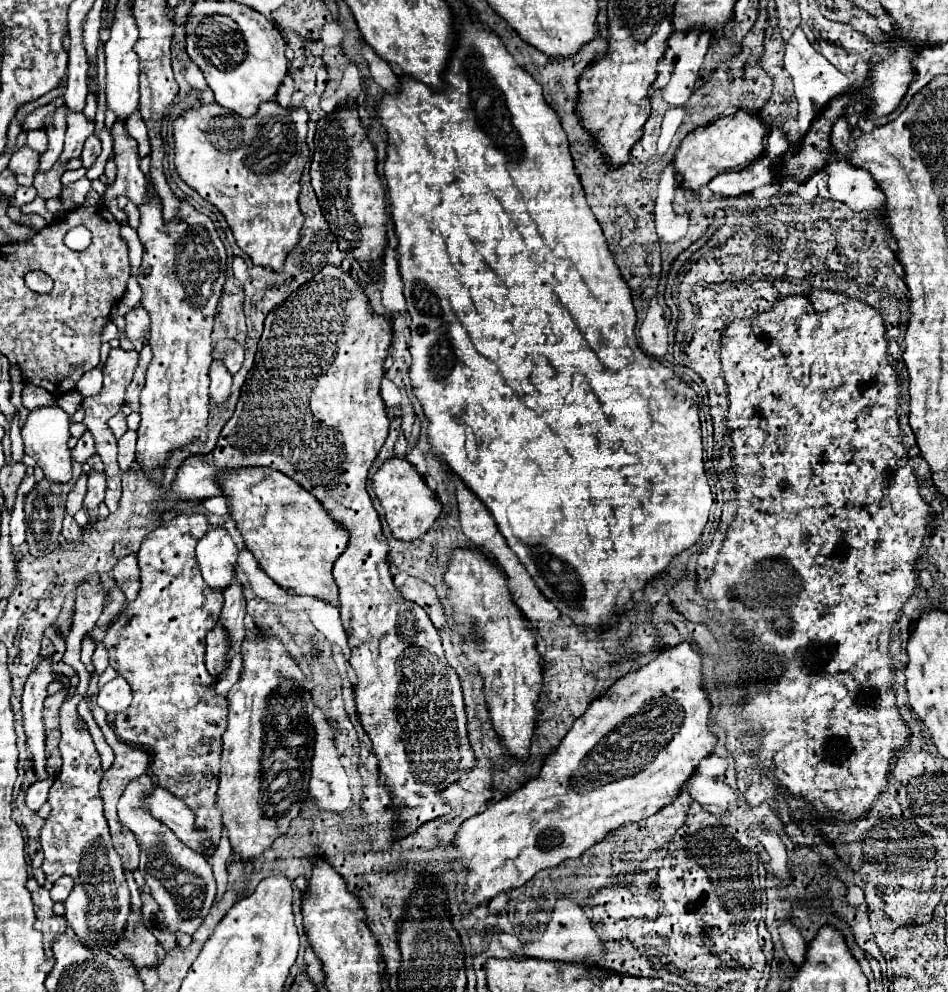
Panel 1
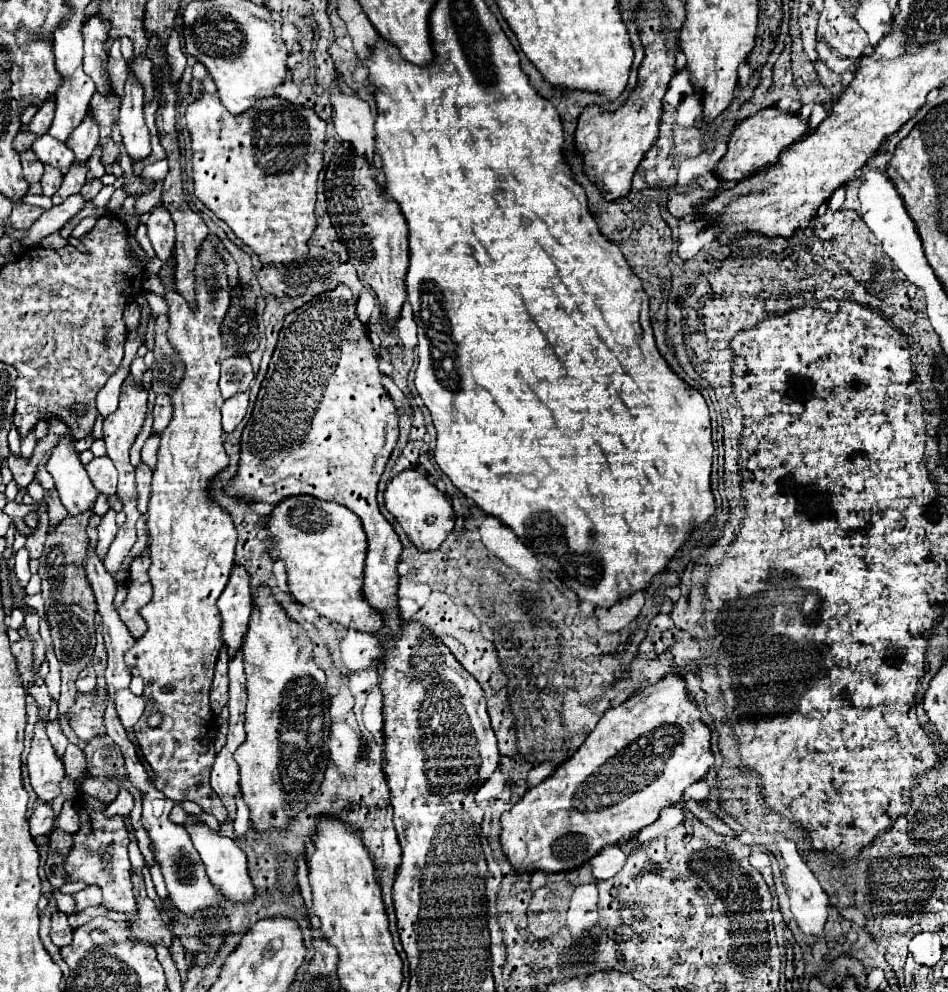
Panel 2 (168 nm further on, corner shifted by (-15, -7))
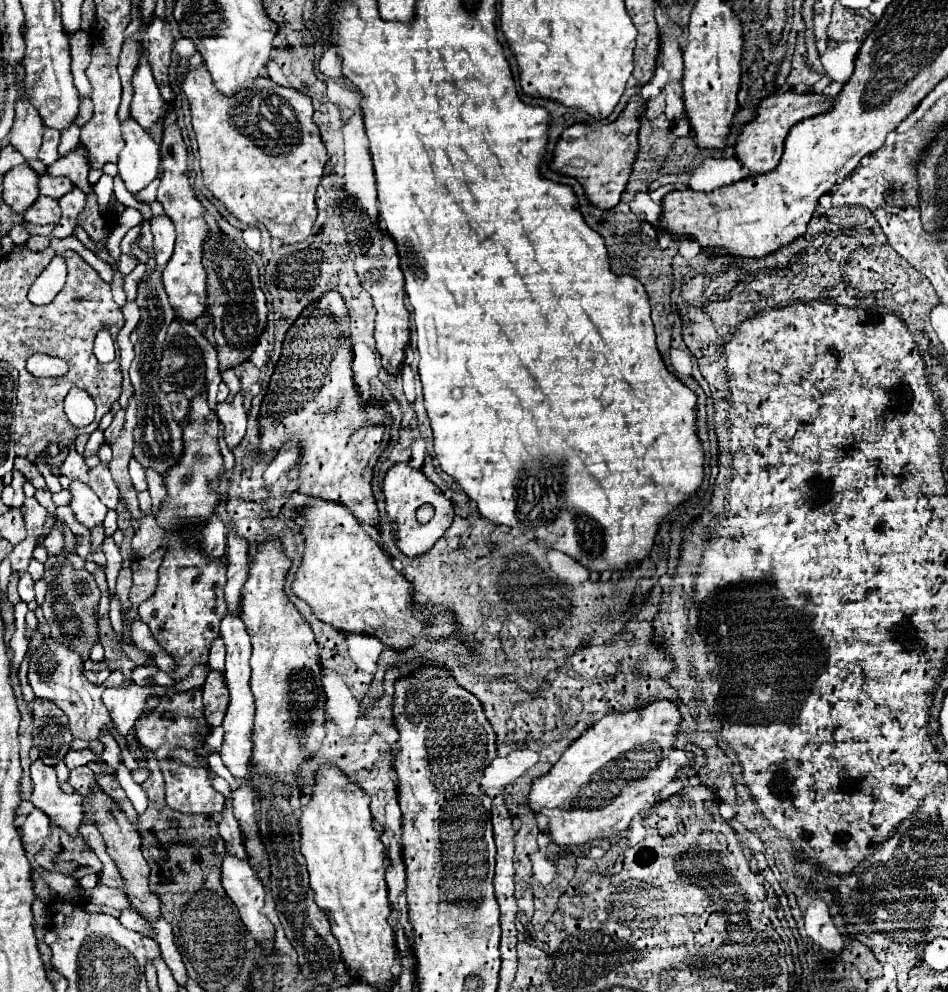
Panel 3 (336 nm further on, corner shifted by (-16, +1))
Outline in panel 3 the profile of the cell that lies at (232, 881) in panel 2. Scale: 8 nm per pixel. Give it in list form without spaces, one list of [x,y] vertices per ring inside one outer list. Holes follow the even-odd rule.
[[[224,855],[222,865],[222,885],[240,911],[240,919],[250,931],[252,939],[266,949],[266,955],[272,955],[274,949],[274,925],[262,915],[264,909],[264,887],[262,881],[254,877],[248,861],[240,861],[232,855]]]

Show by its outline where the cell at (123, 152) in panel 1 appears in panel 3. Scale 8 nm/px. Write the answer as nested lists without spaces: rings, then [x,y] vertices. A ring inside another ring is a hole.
[[[162,215],[162,217],[152,217],[150,227],[152,227],[152,233],[154,233],[156,263],[160,267],[164,267],[174,253],[174,239],[176,239],[174,225],[172,225],[172,221],[168,221],[166,215]]]

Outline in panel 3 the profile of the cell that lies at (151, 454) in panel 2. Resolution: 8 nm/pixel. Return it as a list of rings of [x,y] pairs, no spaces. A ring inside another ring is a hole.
[[[146,469],[146,477],[148,477],[148,493],[152,497],[152,515],[158,515],[158,509],[162,507],[162,501],[166,499],[166,485],[164,479],[154,471],[154,469]]]

